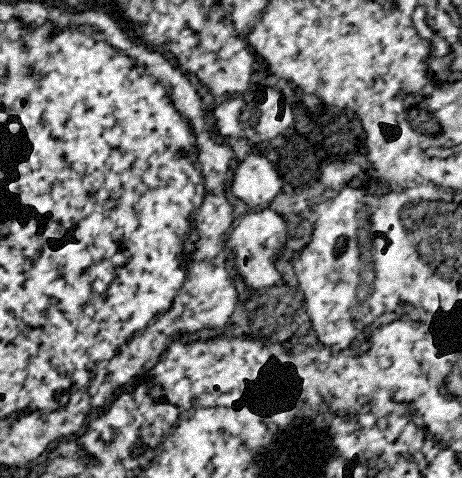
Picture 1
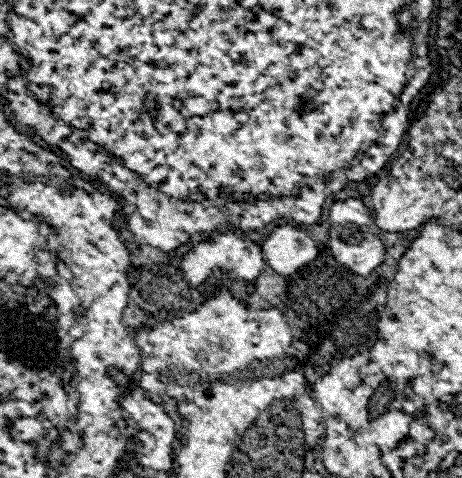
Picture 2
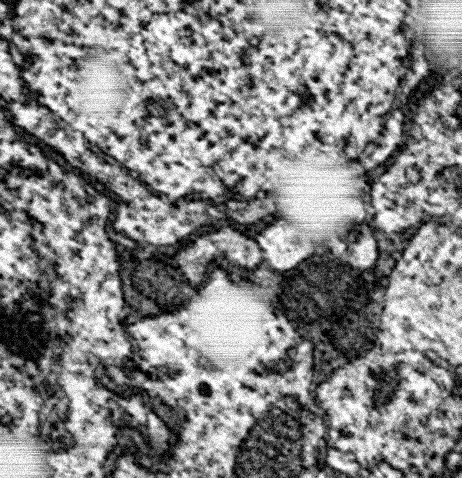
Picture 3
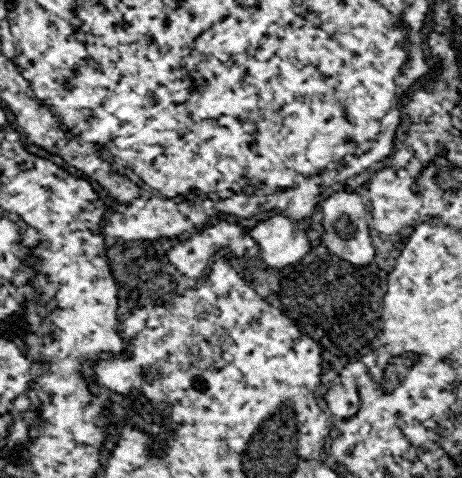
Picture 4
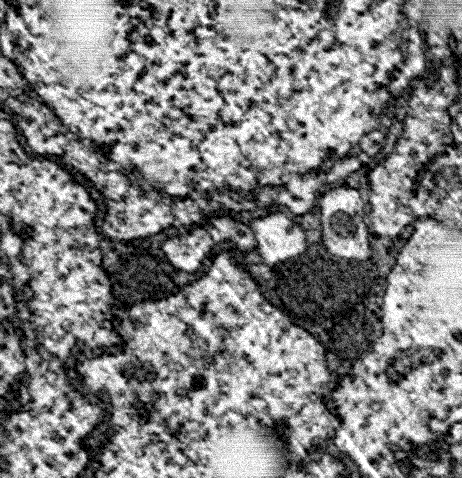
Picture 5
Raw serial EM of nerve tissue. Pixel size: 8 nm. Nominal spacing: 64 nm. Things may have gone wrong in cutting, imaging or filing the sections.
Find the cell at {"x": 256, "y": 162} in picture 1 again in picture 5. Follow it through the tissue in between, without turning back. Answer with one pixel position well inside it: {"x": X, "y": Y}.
{"x": 279, "y": 239}

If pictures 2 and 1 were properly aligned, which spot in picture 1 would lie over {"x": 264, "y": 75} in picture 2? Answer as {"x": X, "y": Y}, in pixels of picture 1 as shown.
{"x": 75, "y": 180}

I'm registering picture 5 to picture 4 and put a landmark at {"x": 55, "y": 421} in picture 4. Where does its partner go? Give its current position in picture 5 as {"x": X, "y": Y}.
{"x": 55, "y": 421}

